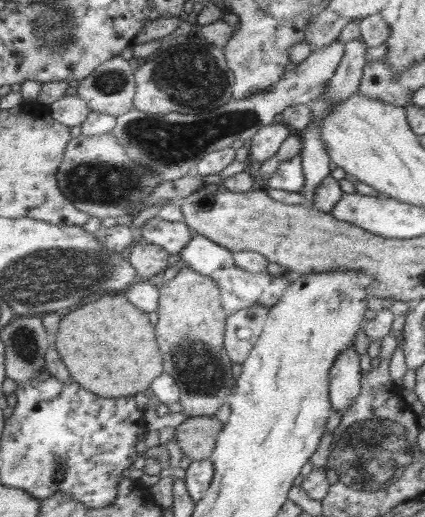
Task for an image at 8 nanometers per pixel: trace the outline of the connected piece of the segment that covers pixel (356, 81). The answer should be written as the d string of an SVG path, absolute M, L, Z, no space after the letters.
M351 40L346 43L346 50L347 53L324 94L324 98L332 106L361 92L364 68L368 63L367 57L365 57L367 45L361 40Z

